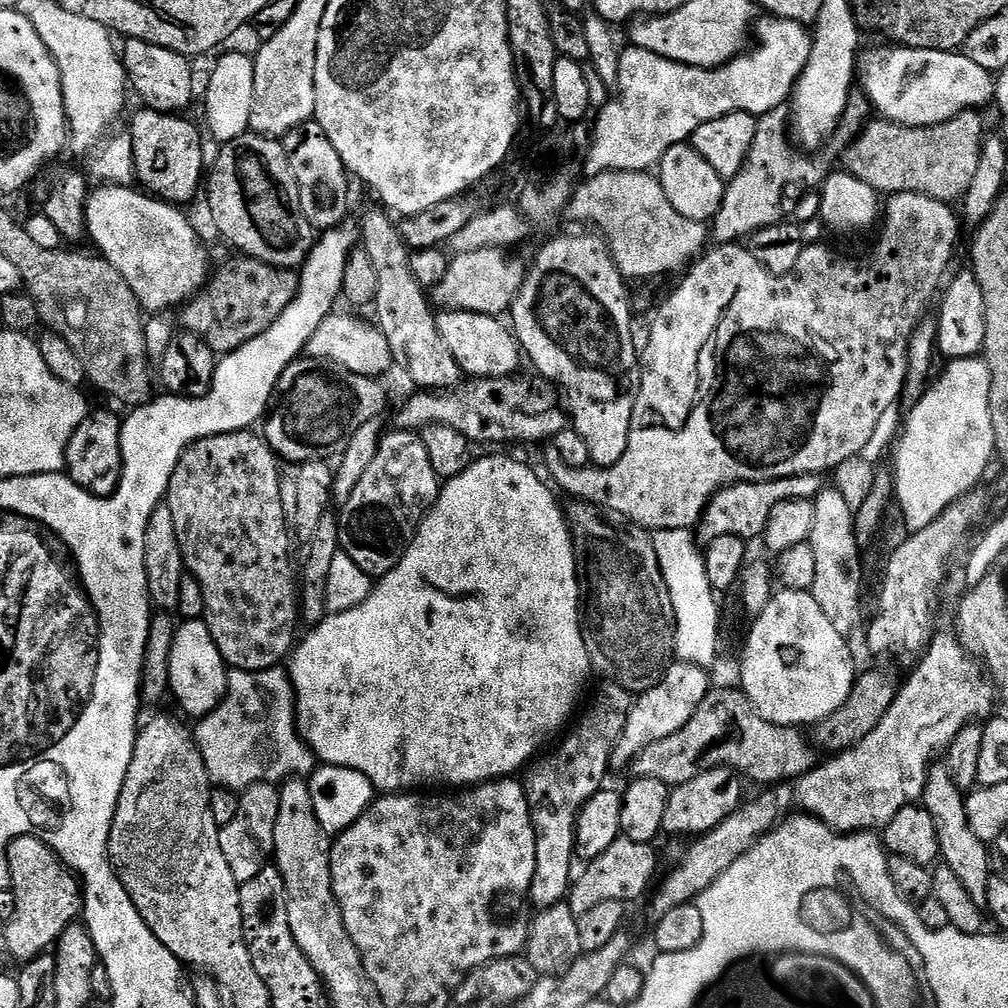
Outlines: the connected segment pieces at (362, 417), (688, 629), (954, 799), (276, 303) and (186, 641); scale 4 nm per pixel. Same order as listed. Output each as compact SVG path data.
M298 358L276 384L274 403L262 435L277 457L284 462L289 460L292 466L335 457L365 422L381 415L384 388L380 383L379 379L354 374L325 360Z
M686 528L653 531L652 541L676 611L676 656L685 664L697 664L709 670L715 669L716 651L720 648L720 608L716 605L717 593L712 591L710 578L706 578L706 566L701 545L697 537Z
M933 763L928 771L926 786L922 797L922 806L934 818L934 826L938 830L938 846L940 847L940 860L943 867L954 870L958 882L962 882L966 894L974 898L974 902L980 909L987 909L986 889L992 871L992 858L989 845L970 827L970 818L966 818L965 793L958 786L954 786L954 778L950 778L950 770L947 763Z
M241 255L240 260L228 260L211 273L206 287L183 305L178 320L183 331L194 332L211 346L217 354L227 354L258 338L294 302L300 285L299 271L276 268L251 256Z
M184 620L177 627L174 646L170 650L170 696L180 703L183 715L203 718L208 715L224 700L228 688L228 673L230 669L225 664L214 638L210 634L207 624L203 620Z

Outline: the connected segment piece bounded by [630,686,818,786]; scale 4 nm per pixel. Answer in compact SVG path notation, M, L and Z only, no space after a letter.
M713 687L702 698L702 706L694 710L694 718L678 730L678 734L670 734L670 738L662 738L662 742L654 742L638 754L638 758L630 765L631 775L636 778L658 778L663 784L675 786L690 782L700 772L705 772L711 768L735 768L741 777L753 780L760 786L775 786L785 782L795 782L799 776L805 776L811 768L815 768L818 763L817 749L813 741L807 735L804 736L799 727L787 728L781 724L770 722L760 716L759 710L750 702L748 695L739 687L716 688Z

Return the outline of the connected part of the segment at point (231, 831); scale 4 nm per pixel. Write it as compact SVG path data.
M275 783L250 785L240 792L240 805L234 822L225 824L220 829L222 854L226 854L226 862L230 870L234 870L234 878L240 885L250 882L254 874L261 872L275 853L274 826L278 826L279 805L280 789Z

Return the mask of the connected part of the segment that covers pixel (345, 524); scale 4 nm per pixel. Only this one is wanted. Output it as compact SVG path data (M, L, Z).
M392 430L381 439L378 454L366 475L354 486L354 494L338 512L340 546L373 578L390 574L406 554L424 517L436 505L442 481L430 466L426 442L420 432Z

